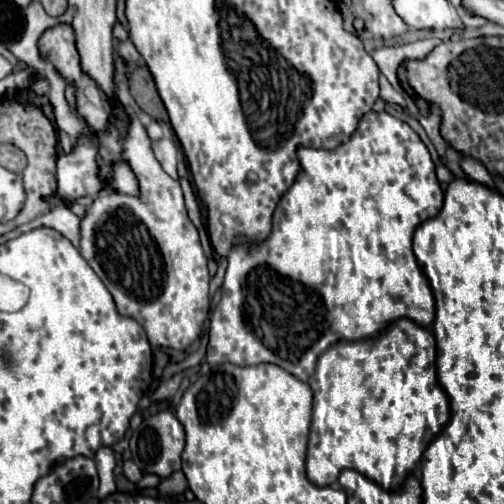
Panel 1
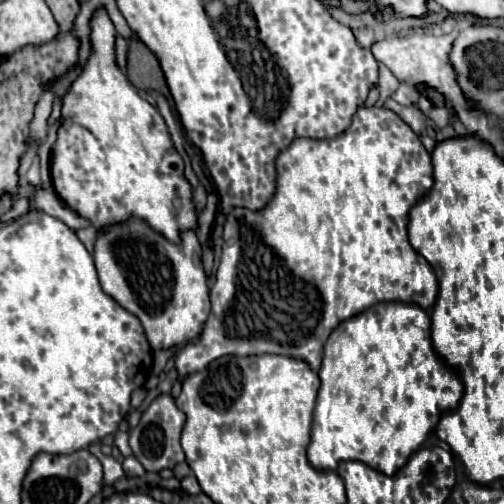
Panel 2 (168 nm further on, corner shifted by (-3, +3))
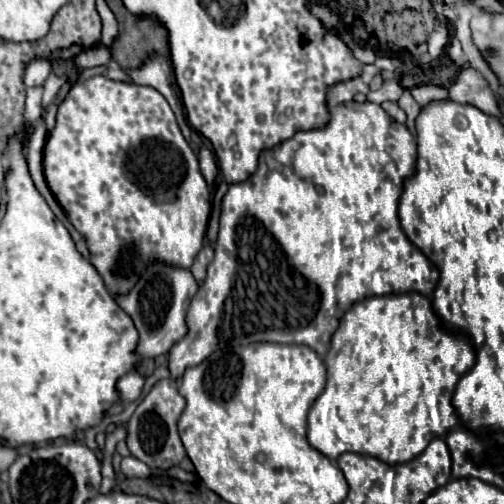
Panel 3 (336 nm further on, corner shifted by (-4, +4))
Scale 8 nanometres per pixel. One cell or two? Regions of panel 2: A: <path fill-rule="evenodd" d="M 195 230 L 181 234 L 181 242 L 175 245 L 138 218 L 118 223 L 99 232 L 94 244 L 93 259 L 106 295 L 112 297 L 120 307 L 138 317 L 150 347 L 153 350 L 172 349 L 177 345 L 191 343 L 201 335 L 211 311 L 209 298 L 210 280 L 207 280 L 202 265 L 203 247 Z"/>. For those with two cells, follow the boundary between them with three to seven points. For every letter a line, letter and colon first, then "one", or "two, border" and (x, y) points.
A: one

